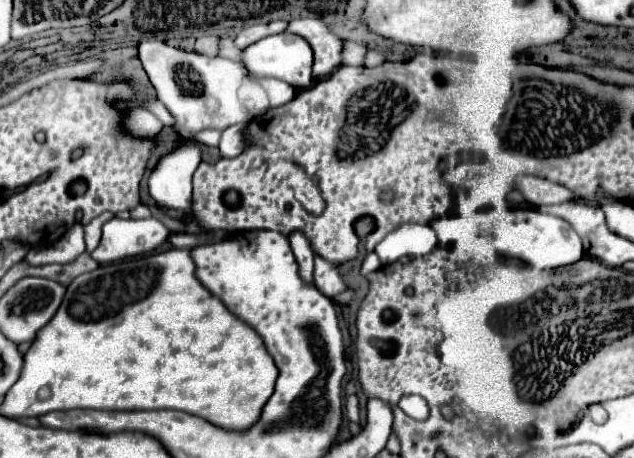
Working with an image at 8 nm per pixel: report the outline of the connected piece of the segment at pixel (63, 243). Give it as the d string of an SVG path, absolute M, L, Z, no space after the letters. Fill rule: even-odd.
M76 223L52 245L30 249L24 261L28 261L30 265L70 263L70 259L76 259L80 253L84 253L84 231L82 231L82 225Z

